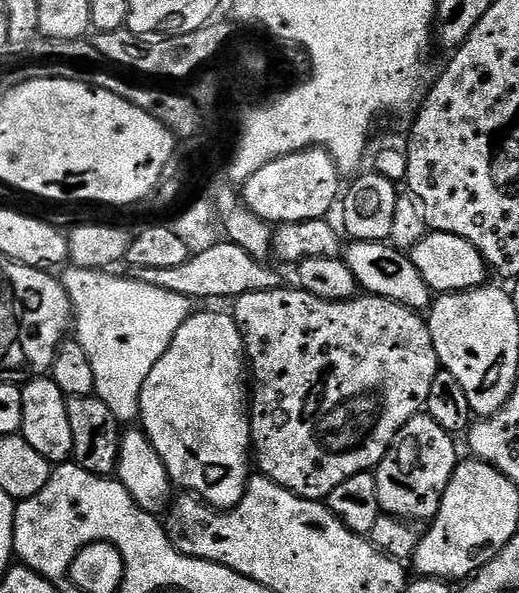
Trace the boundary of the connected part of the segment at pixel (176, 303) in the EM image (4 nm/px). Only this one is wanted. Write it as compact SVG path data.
M68 265L63 272L61 281L71 301L73 334L81 348L85 348L85 356L89 356L89 365L93 367L94 395L105 400L109 412L117 416L120 424L134 423L139 417L141 388L145 388L145 380L149 380L153 364L165 356L173 336L177 336L177 328L181 328L181 324L185 324L185 320L191 317L192 299L177 296L177 292L165 292L163 288L153 288L153 284L145 284L133 276L118 278L115 272L107 270Z

